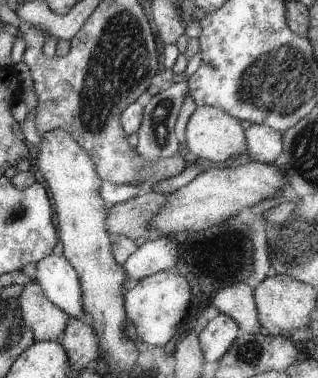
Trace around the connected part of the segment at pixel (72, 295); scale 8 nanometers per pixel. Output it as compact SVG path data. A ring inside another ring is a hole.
M49 254L49 256L41 258L41 260L37 262L37 274L35 274L35 280L37 280L37 284L43 288L43 294L45 294L59 310L63 310L69 318L83 320L85 310L83 310L83 290L81 290L81 280L79 280L77 270L67 262L67 258L55 256L55 254Z

